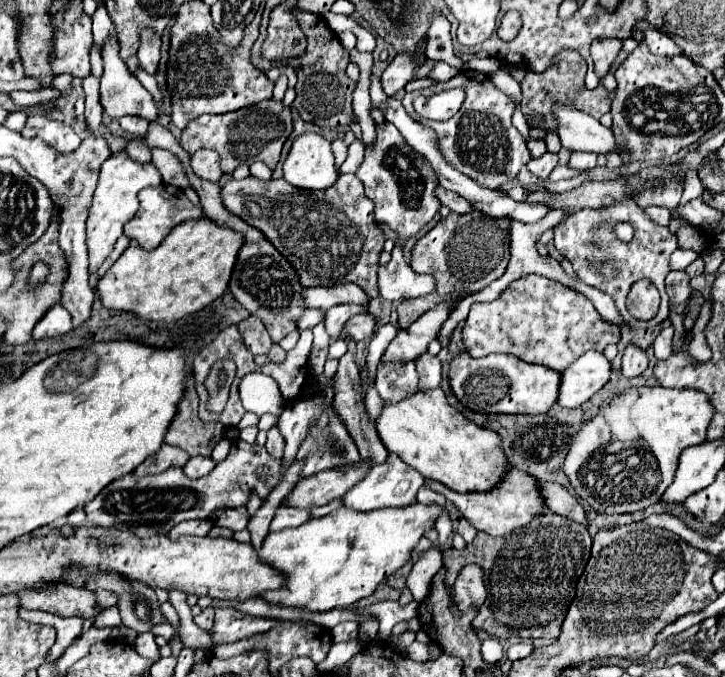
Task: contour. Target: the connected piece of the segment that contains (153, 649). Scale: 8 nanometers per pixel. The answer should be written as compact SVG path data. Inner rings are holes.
M151 631L137 635L133 647L135 647L135 651L137 651L139 655L143 655L143 657L149 657L149 659L153 659L153 661L159 659L159 649L157 649L157 643L155 643L155 635L153 635Z

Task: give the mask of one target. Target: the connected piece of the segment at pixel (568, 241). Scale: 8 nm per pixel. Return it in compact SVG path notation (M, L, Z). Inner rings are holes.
M621 201L621 203L613 203L611 207L607 207L605 211L597 211L597 209L581 209L575 212L571 217L563 219L555 229L555 247L557 251L571 261L577 277L599 289L599 291L605 291L607 295L613 297L615 301L615 307L619 309L619 313L623 315L625 323L629 327L635 327L635 329L647 329L647 327L655 327L668 318L669 314L669 297L665 290L665 277L667 273L671 271L669 269L669 257L671 253L677 249L677 239L675 235L669 231L669 227L660 226L653 222L641 207L637 207L633 201ZM617 221L627 221L635 227L635 237L633 241L629 243L621 243L613 231L609 231L611 223L617 223ZM607 265L613 265L615 267L615 277L607 279L603 277L601 269L607 267ZM637 279L651 279L653 285L657 287L660 293L660 306L655 319L651 321L639 321L635 317L631 317L627 311L625 311L625 297L627 297L627 291L629 287L637 281Z

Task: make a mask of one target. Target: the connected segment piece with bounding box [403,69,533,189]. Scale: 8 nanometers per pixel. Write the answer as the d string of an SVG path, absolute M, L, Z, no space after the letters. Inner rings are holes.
M471 69L461 71L445 83L437 83L429 89L417 89L417 91L405 93L403 107L407 109L411 119L419 119L419 117L415 117L415 111L411 105L415 97L425 95L429 91L443 91L443 89L453 89L453 87L461 87L465 91L465 101L461 105L459 113L453 115L449 121L443 121L443 123L425 119L423 125L429 129L435 129L439 151L449 161L451 167L459 169L461 173L465 173L473 181L481 183L483 187L499 189L503 183L511 181L519 173L519 169L523 165L527 165L533 157L531 157L531 151L527 149L525 139L521 137L521 133L511 123L511 115L515 111L513 99L507 97L503 91L499 91L489 81L487 75L483 75L479 71L471 71Z

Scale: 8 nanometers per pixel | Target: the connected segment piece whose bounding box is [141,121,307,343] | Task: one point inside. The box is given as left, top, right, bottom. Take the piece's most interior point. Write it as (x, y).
(264, 282)

